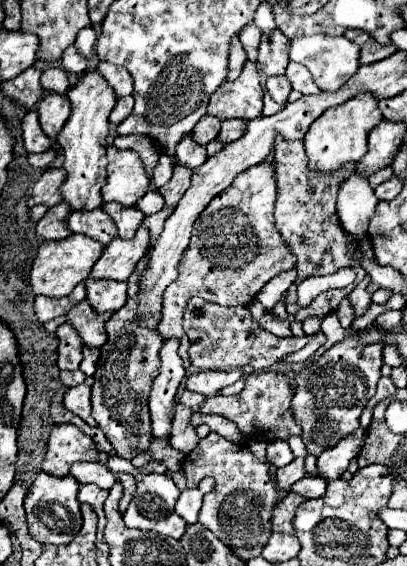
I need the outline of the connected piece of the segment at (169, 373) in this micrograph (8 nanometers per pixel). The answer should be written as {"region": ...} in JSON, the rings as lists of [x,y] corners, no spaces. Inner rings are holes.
{"region":[[[163,338],[163,348],[159,350],[161,366],[159,366],[159,374],[153,380],[151,394],[149,394],[153,436],[171,434],[171,416],[173,416],[173,406],[175,406],[175,394],[177,394],[177,386],[179,386],[181,378],[185,376],[183,360],[181,360],[177,348],[179,348],[177,338]]]}

